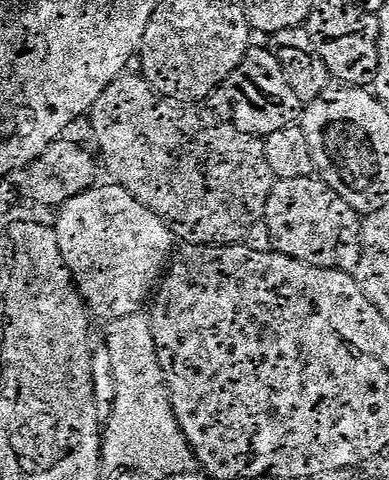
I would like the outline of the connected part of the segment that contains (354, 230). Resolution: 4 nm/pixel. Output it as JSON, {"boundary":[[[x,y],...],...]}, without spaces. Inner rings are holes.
{"boundary":[[[317,176],[275,181],[264,219],[277,253],[320,268],[347,272],[353,272],[360,264],[362,223],[354,209]]]}

